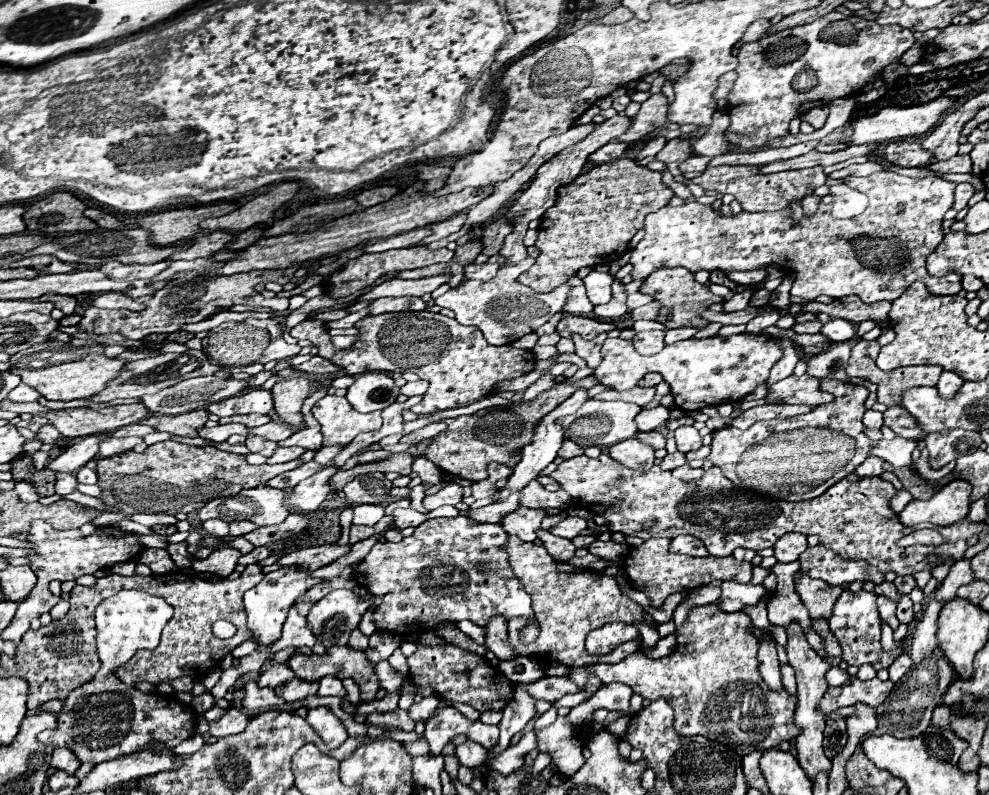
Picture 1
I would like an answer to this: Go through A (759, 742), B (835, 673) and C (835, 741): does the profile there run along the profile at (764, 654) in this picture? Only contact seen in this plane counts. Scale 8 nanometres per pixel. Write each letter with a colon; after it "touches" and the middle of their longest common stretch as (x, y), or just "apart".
A: touches (759, 672)
B: apart
C: apart

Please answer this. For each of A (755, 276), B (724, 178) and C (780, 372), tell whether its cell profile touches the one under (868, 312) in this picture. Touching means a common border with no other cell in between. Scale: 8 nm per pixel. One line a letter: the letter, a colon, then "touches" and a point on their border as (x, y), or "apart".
A: apart
B: apart
C: apart

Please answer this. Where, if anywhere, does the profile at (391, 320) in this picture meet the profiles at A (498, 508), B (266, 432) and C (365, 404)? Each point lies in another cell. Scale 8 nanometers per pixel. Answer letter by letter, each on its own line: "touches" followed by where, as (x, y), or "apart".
A: apart
B: apart
C: touches (374, 370)

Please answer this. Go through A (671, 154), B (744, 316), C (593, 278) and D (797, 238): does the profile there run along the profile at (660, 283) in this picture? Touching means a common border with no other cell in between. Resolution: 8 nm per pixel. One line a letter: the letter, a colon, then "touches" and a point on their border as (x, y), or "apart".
A: apart
B: touches (702, 317)
C: apart
D: touches (664, 267)

